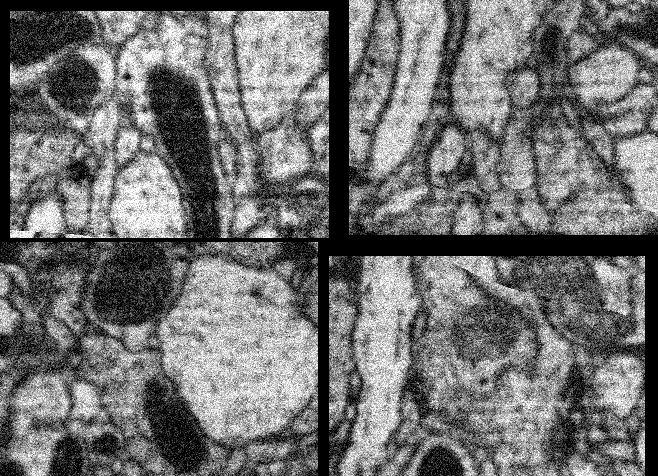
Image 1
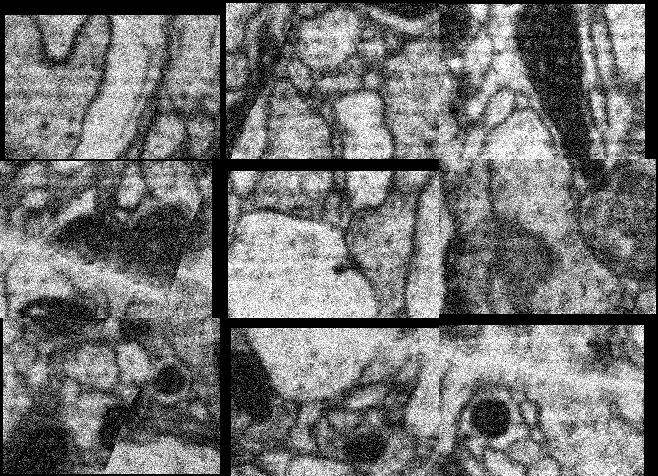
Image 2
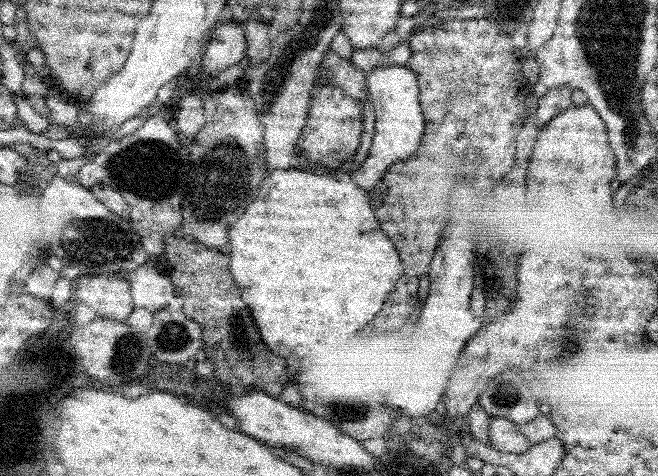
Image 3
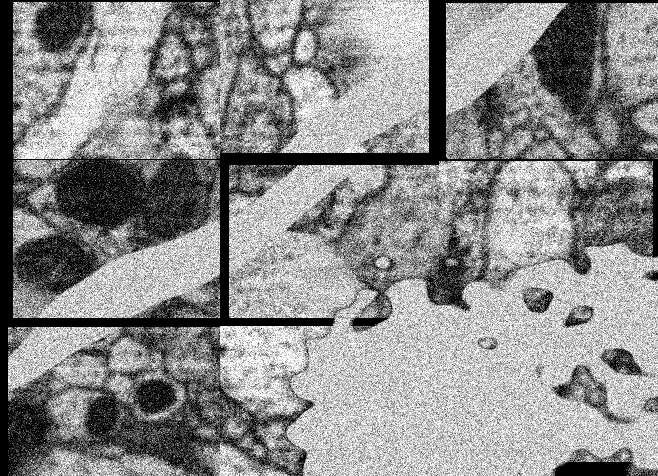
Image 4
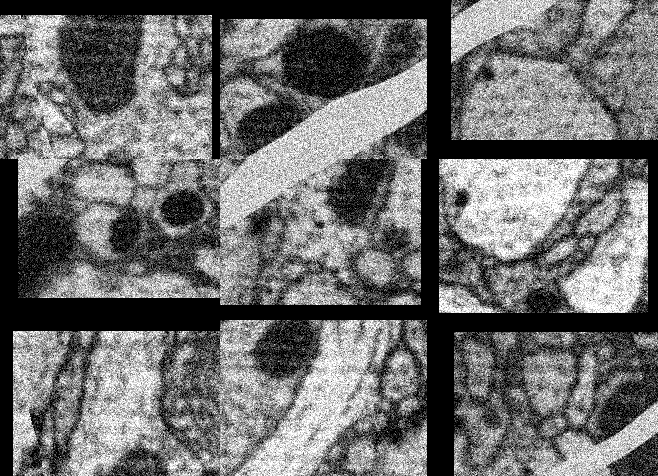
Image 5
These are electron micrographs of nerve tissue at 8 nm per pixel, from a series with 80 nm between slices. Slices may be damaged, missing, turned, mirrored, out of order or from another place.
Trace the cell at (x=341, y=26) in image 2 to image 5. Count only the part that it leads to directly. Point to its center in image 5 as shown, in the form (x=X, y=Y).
(x=546, y=378)

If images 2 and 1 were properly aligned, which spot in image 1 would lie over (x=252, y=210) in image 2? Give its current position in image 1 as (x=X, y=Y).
(x=201, y=261)

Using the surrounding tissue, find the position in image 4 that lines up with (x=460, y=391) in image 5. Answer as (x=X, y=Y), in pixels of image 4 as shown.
(x=208, y=53)

